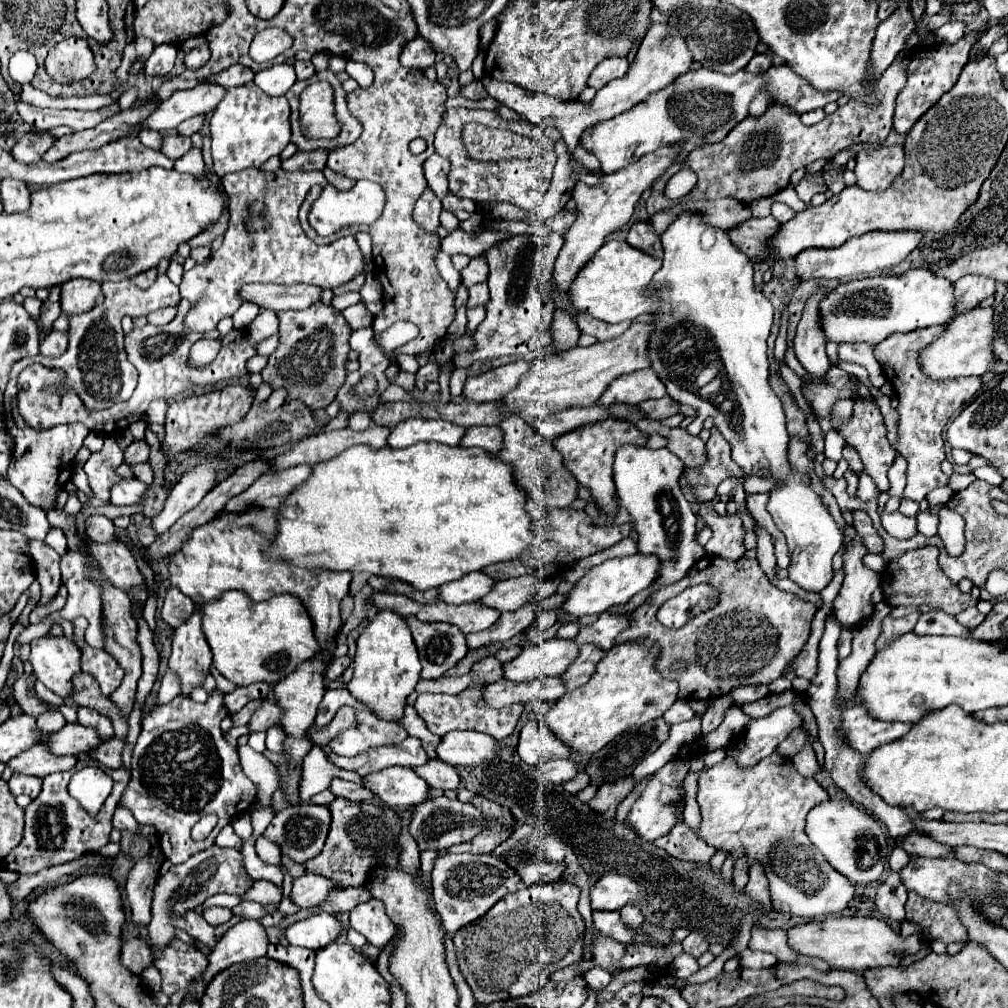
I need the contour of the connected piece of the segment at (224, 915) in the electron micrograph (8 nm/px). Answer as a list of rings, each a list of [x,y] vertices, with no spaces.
[[[208,907],[208,909],[204,909],[204,913],[202,913],[202,917],[210,923],[210,925],[220,925],[220,923],[228,923],[232,917],[234,917],[234,913],[230,911],[230,909],[226,909],[226,907]]]

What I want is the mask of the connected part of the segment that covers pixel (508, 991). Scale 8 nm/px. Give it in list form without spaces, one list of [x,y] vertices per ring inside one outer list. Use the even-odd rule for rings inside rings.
[[[564,881],[522,887],[516,893],[510,893],[502,901],[498,901],[484,917],[456,931],[452,943],[456,947],[458,967],[466,983],[470,985],[478,1007],[490,1005],[494,1001],[506,1001],[506,999],[534,993],[548,983],[554,971],[564,969],[582,959],[584,921],[576,909],[578,895],[580,895],[580,887]]]

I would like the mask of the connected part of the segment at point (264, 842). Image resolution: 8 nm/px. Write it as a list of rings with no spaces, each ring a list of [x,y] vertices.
[[[259,837],[256,841],[256,853],[262,861],[266,861],[270,865],[280,865],[280,849],[266,837]]]

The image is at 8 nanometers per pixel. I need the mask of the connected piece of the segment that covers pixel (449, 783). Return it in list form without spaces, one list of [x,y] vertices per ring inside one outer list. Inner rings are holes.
[[[432,759],[426,765],[418,767],[416,773],[418,773],[418,777],[422,777],[428,783],[428,787],[442,789],[442,791],[458,789],[458,783],[460,783],[460,777],[458,777],[456,769],[438,761],[438,759]]]

